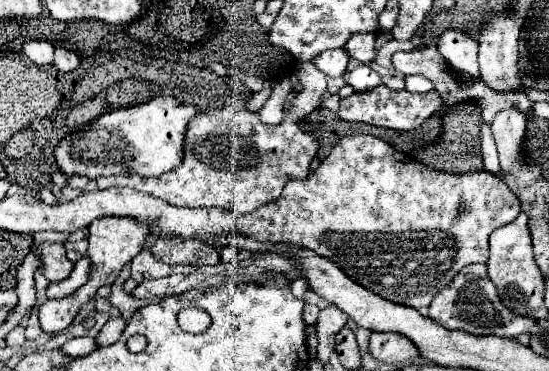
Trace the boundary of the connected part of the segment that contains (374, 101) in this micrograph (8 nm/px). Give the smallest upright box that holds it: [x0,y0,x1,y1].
[337,86,441,130]

